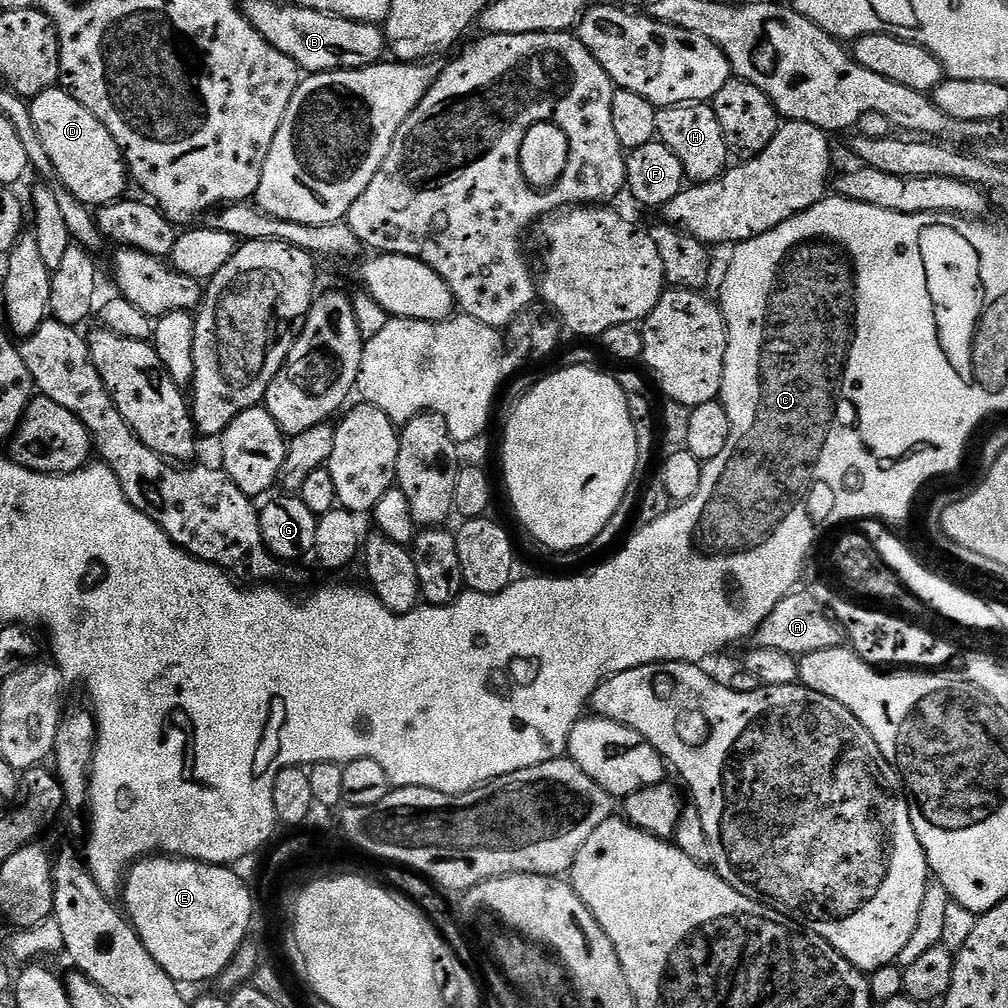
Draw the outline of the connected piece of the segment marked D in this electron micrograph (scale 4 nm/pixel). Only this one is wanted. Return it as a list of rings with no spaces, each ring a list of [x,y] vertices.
[[[57,86],[31,97],[30,107],[34,127],[46,146],[46,153],[50,154],[58,178],[77,198],[89,206],[101,206],[113,204],[125,195],[124,187],[130,184],[130,173],[124,154],[110,130],[106,130],[82,102]]]

